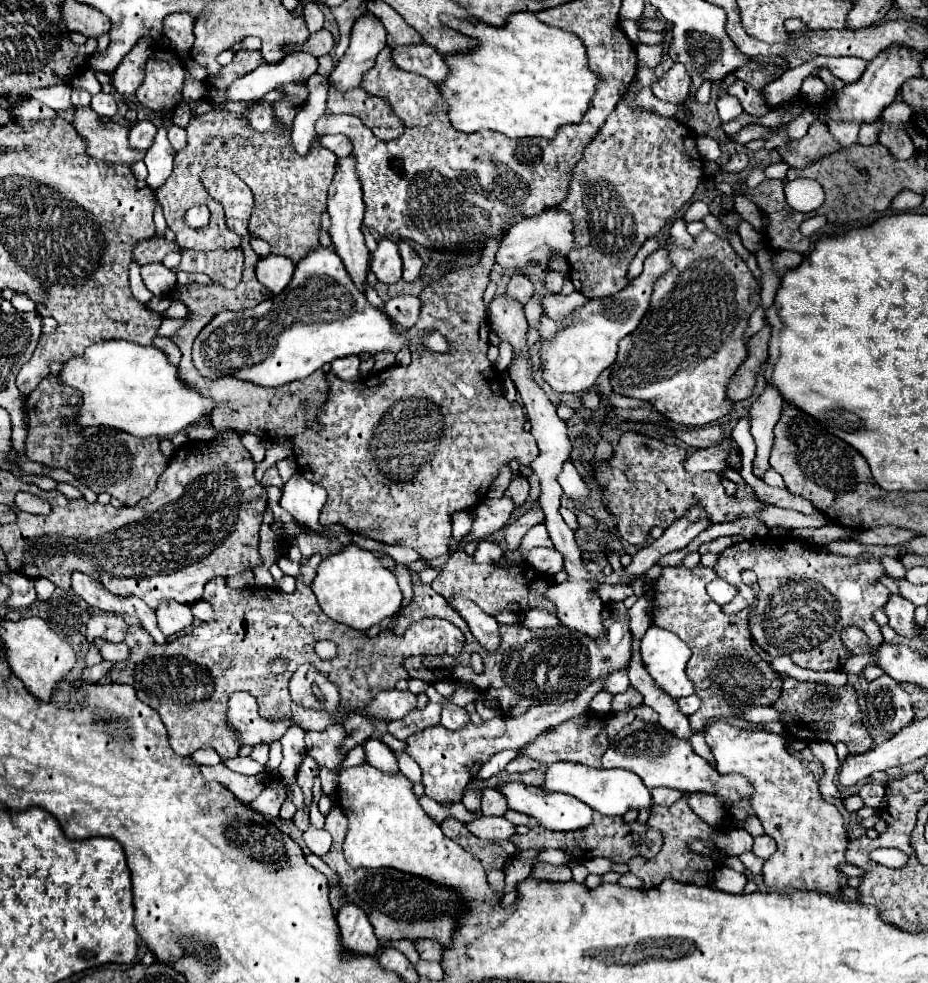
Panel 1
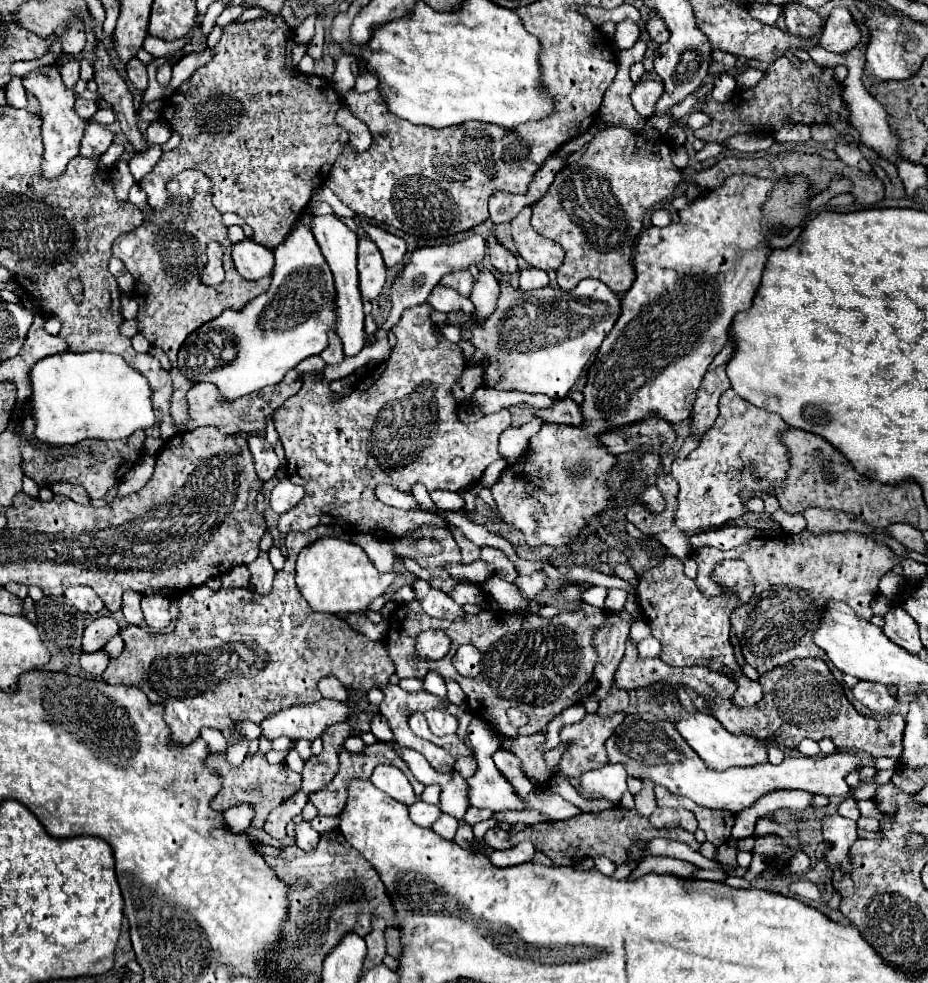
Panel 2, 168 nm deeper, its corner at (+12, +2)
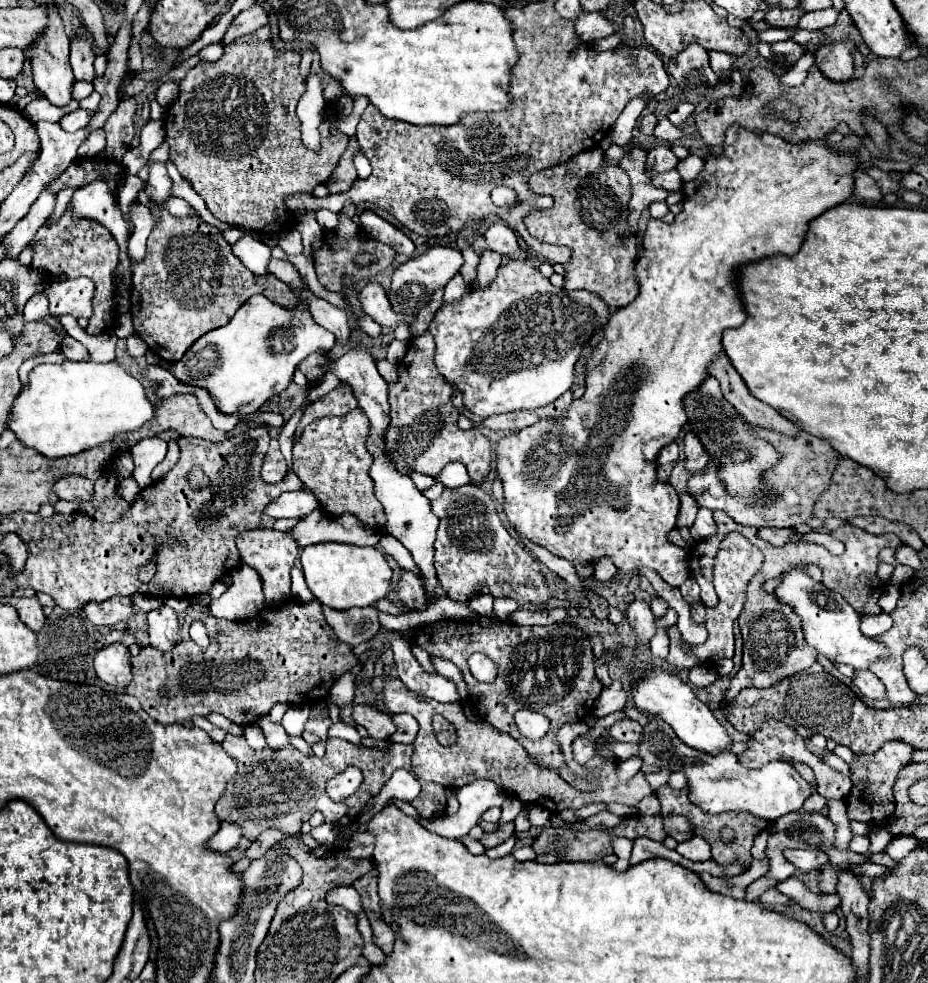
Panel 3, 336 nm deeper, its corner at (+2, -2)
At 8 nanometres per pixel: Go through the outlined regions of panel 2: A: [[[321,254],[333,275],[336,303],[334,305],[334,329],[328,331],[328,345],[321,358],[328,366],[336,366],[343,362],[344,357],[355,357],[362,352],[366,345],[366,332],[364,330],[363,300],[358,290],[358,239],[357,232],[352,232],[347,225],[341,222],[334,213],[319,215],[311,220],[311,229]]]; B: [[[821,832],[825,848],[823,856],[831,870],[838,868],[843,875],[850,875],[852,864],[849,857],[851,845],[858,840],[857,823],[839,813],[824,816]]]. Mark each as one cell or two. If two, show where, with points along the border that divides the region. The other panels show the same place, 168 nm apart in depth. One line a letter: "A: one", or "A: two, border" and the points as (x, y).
A: two, border (333, 329), (340, 339), (344, 356)
B: one

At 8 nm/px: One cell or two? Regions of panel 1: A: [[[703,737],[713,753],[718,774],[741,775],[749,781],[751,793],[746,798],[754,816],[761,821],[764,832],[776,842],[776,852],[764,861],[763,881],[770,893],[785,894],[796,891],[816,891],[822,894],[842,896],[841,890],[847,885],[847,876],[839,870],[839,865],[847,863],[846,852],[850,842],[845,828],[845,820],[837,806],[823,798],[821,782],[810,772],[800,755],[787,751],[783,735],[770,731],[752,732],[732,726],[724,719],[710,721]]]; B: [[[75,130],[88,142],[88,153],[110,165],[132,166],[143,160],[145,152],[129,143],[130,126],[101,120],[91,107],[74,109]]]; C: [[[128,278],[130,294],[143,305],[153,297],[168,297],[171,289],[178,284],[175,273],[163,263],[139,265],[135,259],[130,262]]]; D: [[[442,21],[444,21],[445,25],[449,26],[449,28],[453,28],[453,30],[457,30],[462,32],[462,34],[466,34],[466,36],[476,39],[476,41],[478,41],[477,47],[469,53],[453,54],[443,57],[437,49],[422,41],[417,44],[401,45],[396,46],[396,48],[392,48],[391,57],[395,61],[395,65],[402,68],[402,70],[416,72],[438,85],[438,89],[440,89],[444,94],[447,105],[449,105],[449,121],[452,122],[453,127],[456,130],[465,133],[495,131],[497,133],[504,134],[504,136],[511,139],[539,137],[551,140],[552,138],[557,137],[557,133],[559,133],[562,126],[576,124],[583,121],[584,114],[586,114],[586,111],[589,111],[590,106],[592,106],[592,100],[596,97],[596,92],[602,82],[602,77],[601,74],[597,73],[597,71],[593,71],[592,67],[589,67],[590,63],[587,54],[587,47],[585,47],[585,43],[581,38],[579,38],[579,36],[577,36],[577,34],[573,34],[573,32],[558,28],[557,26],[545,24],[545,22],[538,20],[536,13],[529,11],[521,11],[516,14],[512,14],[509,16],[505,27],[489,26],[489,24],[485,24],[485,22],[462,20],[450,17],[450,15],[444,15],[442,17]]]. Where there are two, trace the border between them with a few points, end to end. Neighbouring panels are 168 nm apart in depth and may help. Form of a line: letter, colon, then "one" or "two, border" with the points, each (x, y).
A: one
B: one
C: two, border (140, 265), (139, 274), (142, 282), (154, 296)
D: two, border (444, 57), (448, 73), (438, 85)

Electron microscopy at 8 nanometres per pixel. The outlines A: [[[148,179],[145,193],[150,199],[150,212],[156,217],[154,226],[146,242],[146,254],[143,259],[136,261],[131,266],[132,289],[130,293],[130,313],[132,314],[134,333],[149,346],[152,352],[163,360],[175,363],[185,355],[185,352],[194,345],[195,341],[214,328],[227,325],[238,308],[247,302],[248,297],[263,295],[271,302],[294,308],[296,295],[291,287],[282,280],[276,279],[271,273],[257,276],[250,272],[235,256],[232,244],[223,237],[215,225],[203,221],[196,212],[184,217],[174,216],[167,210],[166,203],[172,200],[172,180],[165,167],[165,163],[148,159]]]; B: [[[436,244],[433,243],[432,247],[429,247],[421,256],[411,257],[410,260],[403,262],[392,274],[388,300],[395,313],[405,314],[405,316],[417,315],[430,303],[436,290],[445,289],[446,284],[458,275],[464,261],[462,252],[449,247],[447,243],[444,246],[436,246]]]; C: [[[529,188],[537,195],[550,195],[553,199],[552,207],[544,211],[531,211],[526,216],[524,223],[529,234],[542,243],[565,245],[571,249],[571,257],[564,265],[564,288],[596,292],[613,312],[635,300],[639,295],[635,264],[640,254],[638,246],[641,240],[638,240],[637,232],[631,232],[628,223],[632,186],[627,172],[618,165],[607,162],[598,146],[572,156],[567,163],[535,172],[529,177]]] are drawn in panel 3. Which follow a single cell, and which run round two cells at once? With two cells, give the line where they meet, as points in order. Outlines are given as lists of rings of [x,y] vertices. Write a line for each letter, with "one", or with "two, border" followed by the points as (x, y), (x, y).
A: one
B: one
C: one

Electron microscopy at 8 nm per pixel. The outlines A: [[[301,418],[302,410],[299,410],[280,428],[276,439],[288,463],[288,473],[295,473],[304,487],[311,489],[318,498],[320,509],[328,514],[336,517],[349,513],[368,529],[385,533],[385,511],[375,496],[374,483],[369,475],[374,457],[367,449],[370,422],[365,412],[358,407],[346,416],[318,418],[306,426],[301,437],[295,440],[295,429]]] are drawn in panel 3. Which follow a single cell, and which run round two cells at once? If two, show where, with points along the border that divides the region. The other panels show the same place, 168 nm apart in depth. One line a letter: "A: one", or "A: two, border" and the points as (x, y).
A: two, border (295, 440), (291, 448), (292, 469), (294, 472)

